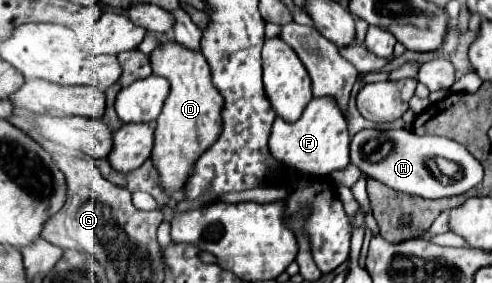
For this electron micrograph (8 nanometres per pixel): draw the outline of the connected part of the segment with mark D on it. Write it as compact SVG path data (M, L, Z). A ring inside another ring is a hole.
M163 43L157 51L151 53L151 67L155 75L161 75L171 83L171 93L157 119L151 161L153 169L157 171L157 185L163 191L181 191L191 177L195 161L203 155L203 151L207 151L207 147L217 141L223 129L221 111L225 101L223 95L215 89L209 63L201 53L189 51L177 43Z

